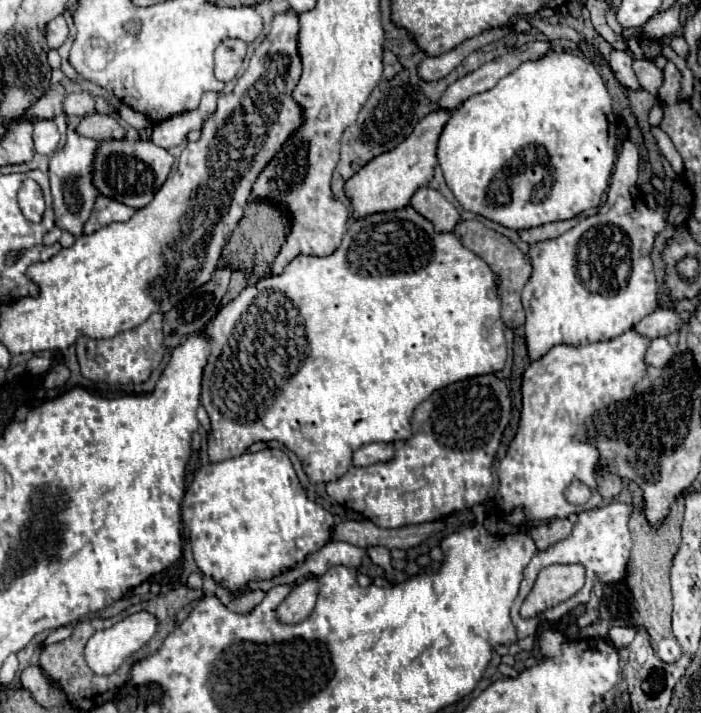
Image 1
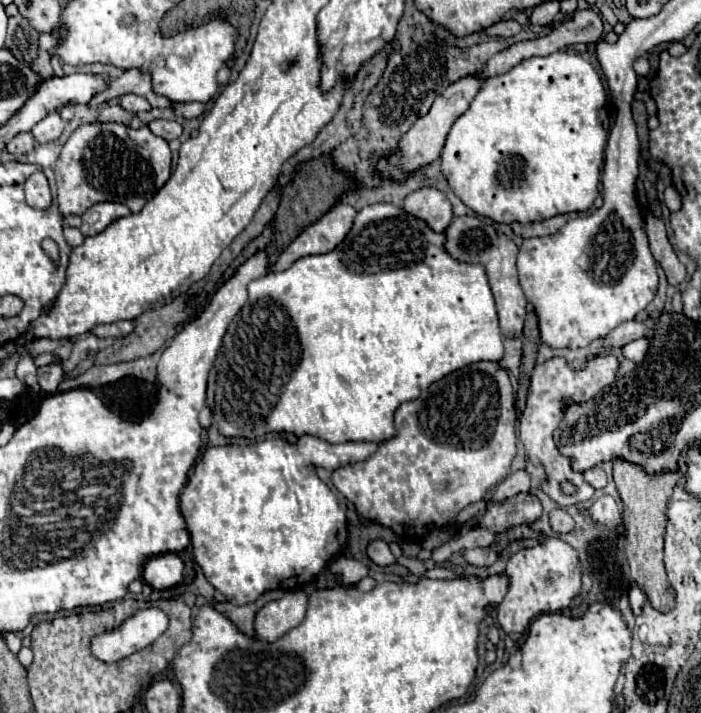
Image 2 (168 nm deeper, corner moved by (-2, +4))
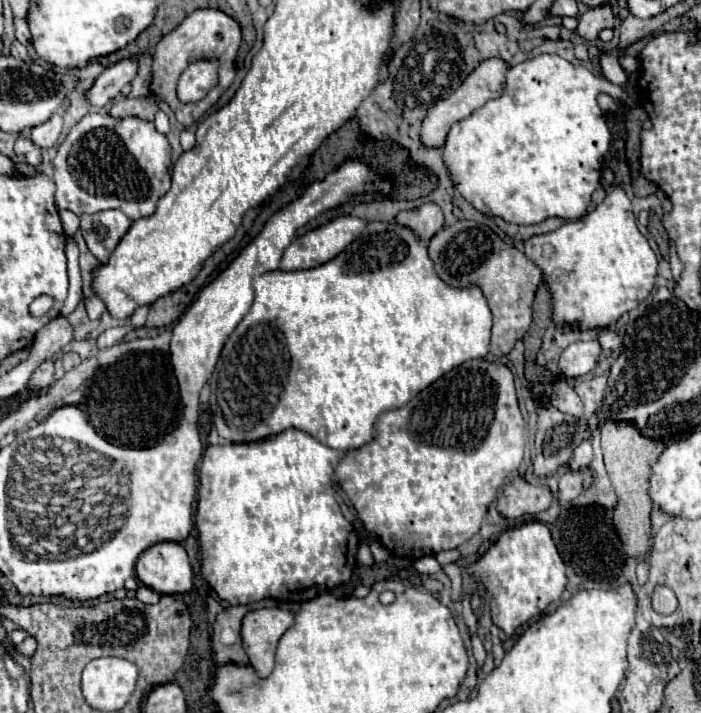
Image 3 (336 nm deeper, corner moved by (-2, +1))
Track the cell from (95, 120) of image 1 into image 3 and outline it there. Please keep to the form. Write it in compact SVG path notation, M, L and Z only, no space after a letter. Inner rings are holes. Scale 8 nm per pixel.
M153 93L139 97L139 99L125 97L123 101L117 101L109 111L109 115L115 117L115 119L139 117L139 119L145 119L145 121L153 121L155 113L157 113L157 97Z

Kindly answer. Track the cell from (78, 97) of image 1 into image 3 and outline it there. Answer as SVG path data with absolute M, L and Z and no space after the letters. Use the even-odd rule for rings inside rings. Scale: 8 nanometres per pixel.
M199 9L199 11L193 11L177 29L173 29L171 33L167 33L155 47L153 51L153 63L151 63L151 77L147 79L147 85L149 89L159 97L163 99L175 113L177 121L183 123L185 127L191 127L193 123L197 123L205 111L209 107L213 107L217 103L217 99L221 97L221 93L233 83L233 77L235 77L235 69L233 69L233 61L235 61L235 55L239 51L239 45L241 45L241 27L235 19L231 19L229 15L225 15L223 11L217 11L217 9ZM197 57L215 57L219 59L219 81L217 81L217 87L211 89L211 93L197 101L197 103L181 103L175 95L175 85L177 85L177 79L181 75L181 71L187 67L189 61L197 59Z

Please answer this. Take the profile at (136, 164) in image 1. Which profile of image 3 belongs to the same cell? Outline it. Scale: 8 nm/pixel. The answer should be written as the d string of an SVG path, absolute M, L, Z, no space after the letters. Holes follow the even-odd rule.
M89 113L85 115L67 135L67 139L57 149L57 157L53 161L55 169L55 203L59 209L69 209L75 215L97 213L103 209L119 209L129 215L133 221L141 217L149 217L155 211L155 205L161 195L165 195L171 187L171 147L165 135L155 131L155 125L137 117L113 119L109 115Z

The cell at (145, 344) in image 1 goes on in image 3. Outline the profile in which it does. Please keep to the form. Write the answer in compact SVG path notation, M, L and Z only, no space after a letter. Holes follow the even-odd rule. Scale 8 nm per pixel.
M89 297L87 299L87 303L85 303L85 307L87 307L87 315L89 315L89 319L101 319L101 315L103 315L103 303L99 301L99 299L95 299L95 297Z

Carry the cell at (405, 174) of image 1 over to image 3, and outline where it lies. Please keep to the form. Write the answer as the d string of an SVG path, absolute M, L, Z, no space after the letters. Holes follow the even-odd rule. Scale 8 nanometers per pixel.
M487 59L487 61L481 61L481 65L469 73L469 77L465 79L465 83L461 83L461 87L457 91L453 91L447 99L441 99L441 103L435 103L429 111L427 111L427 117L423 119L423 125L421 125L421 143L429 149L439 149L443 147L445 143L445 137L449 133L449 129L469 117L475 109L483 107L489 99L497 99L503 91L503 79L505 79L505 71L507 71L507 65L501 63L501 59Z

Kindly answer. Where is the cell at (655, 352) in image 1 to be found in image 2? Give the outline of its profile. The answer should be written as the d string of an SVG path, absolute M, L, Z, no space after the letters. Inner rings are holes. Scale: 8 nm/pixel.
M641 338L641 340L633 340L629 344L623 346L623 356L627 356L627 360L633 360L633 362L641 362L647 354L647 348L649 348L649 342L647 338Z

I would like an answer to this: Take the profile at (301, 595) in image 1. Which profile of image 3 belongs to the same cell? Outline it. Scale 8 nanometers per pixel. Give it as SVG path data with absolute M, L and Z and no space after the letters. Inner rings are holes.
M279 607L257 609L245 615L241 637L249 663L257 669L257 675L269 675L273 671L277 643L293 623L295 615Z

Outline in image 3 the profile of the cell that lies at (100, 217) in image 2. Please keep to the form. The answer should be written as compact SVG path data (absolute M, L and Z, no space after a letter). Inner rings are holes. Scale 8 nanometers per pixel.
M107 209L93 215L81 215L81 233L87 241L89 251L101 263L105 263L105 259L119 243L119 239L125 235L129 225L131 219L117 209Z

